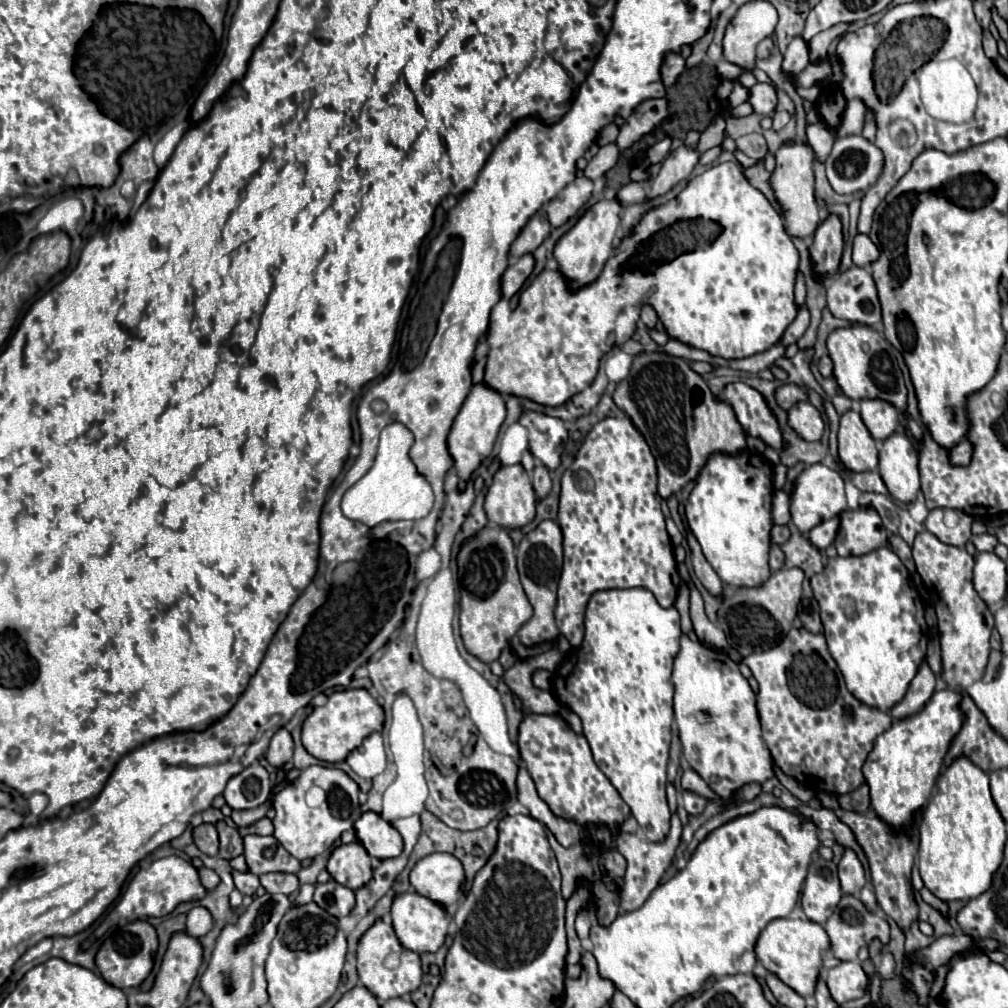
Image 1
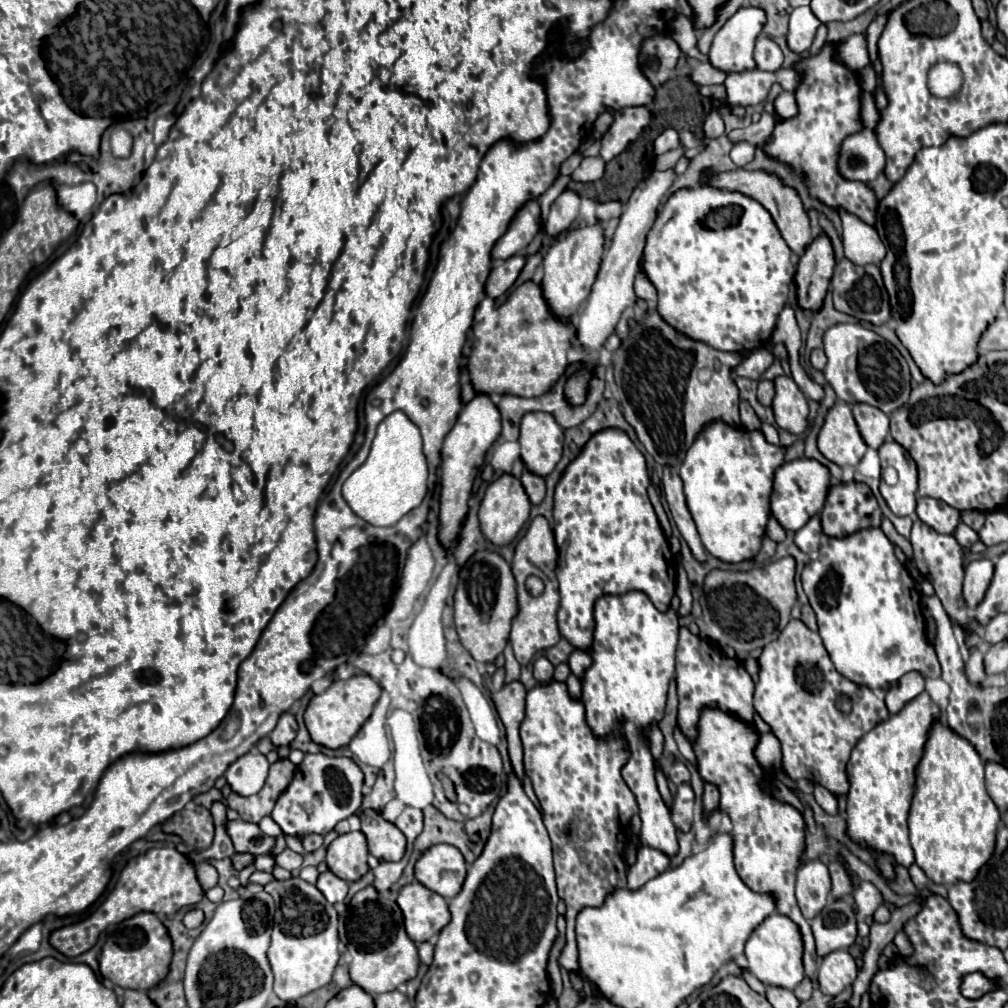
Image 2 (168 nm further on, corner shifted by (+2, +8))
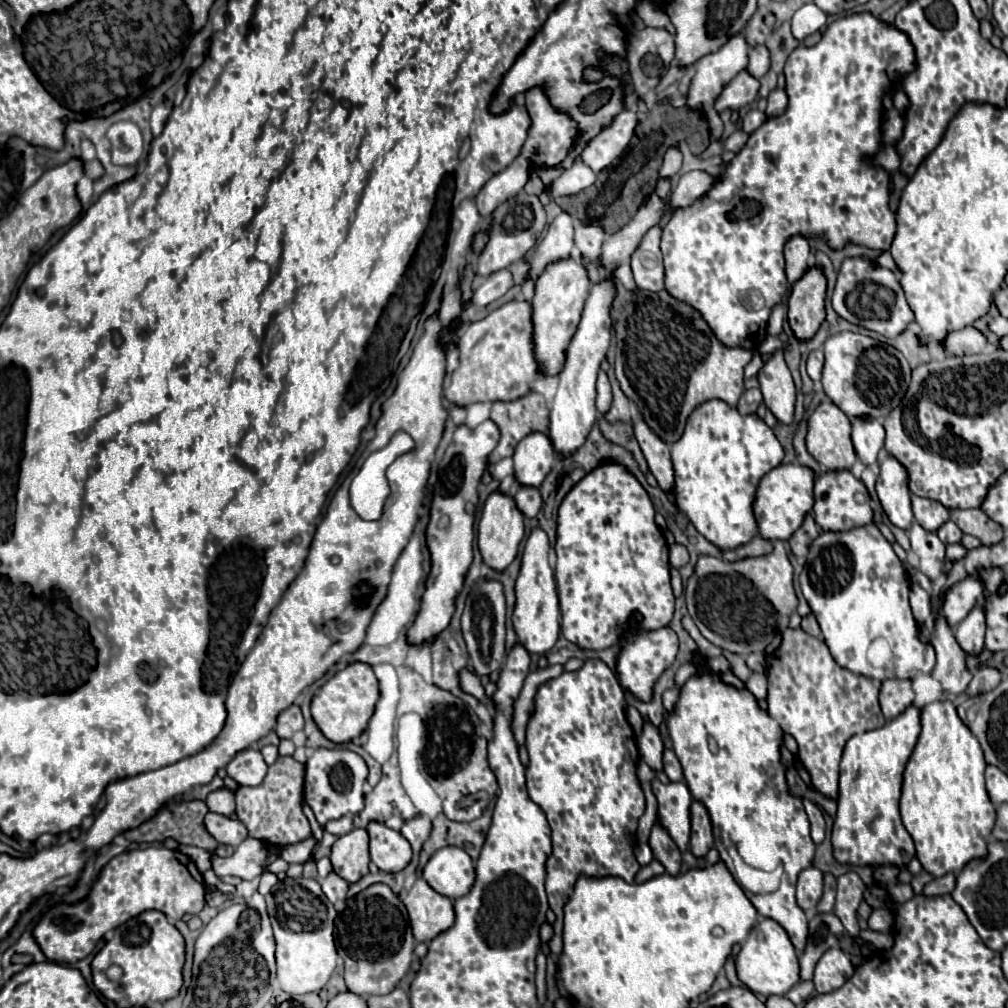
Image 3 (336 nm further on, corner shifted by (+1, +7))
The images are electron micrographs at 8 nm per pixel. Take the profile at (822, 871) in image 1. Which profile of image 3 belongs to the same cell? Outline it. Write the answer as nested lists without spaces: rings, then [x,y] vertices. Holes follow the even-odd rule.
[[[809,867],[799,873],[797,881],[797,903],[803,911],[813,911],[823,893],[823,873],[815,867]]]

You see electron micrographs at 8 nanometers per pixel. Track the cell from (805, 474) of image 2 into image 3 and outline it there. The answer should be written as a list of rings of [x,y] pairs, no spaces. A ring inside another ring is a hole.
[[[791,463],[771,469],[761,477],[753,499],[753,515],[757,517],[759,535],[767,541],[787,541],[803,523],[813,507],[813,471],[809,467]]]

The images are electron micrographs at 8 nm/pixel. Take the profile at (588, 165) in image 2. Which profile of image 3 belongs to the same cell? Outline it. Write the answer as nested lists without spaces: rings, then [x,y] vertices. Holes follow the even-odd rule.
[[[575,161],[573,167],[565,169],[557,179],[551,181],[547,191],[553,199],[565,197],[565,195],[577,195],[579,191],[593,185],[593,181],[595,181],[595,173],[585,163]]]

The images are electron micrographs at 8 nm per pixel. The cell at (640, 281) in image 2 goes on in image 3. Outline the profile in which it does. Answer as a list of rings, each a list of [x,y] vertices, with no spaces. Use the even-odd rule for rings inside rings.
[[[655,225],[653,229],[649,229],[641,245],[637,247],[637,253],[633,253],[631,257],[631,269],[635,275],[635,283],[647,291],[663,289],[665,269],[663,269],[659,239],[661,239],[661,227]]]

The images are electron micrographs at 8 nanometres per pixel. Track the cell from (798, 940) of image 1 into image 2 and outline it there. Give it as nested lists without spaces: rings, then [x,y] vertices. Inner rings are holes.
[[[772,912],[750,934],[750,938],[746,942],[746,958],[748,958],[750,974],[754,974],[762,984],[782,986],[788,990],[794,990],[804,980],[802,954],[804,954],[804,942],[802,942],[798,924],[780,912]]]

